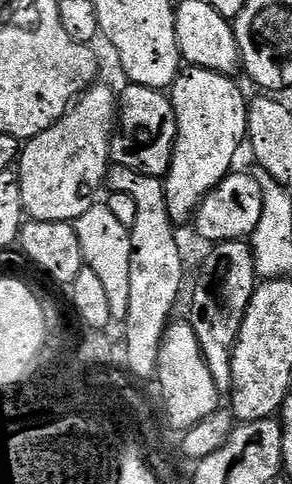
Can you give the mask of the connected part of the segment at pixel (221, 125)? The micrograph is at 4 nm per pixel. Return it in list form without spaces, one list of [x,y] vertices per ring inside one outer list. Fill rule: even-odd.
[[[189,67],[181,71],[176,77],[176,83],[170,89],[172,105],[176,108],[176,145],[172,161],[168,167],[168,175],[163,177],[164,193],[170,210],[173,224],[183,226],[191,221],[208,195],[214,191],[225,176],[233,171],[232,163],[236,160],[236,151],[248,135],[248,109],[249,101],[244,101],[244,92],[235,84],[232,76],[224,76],[209,68]]]

